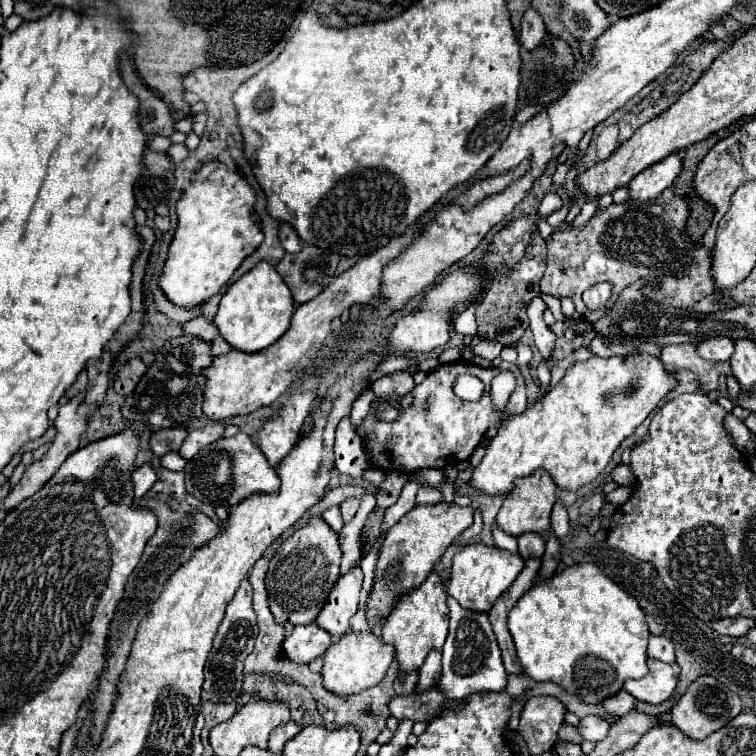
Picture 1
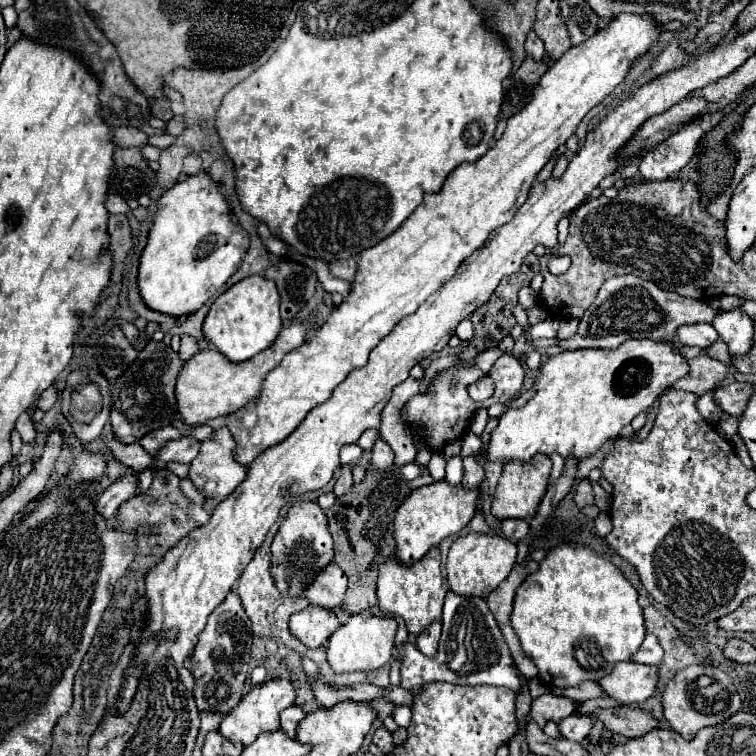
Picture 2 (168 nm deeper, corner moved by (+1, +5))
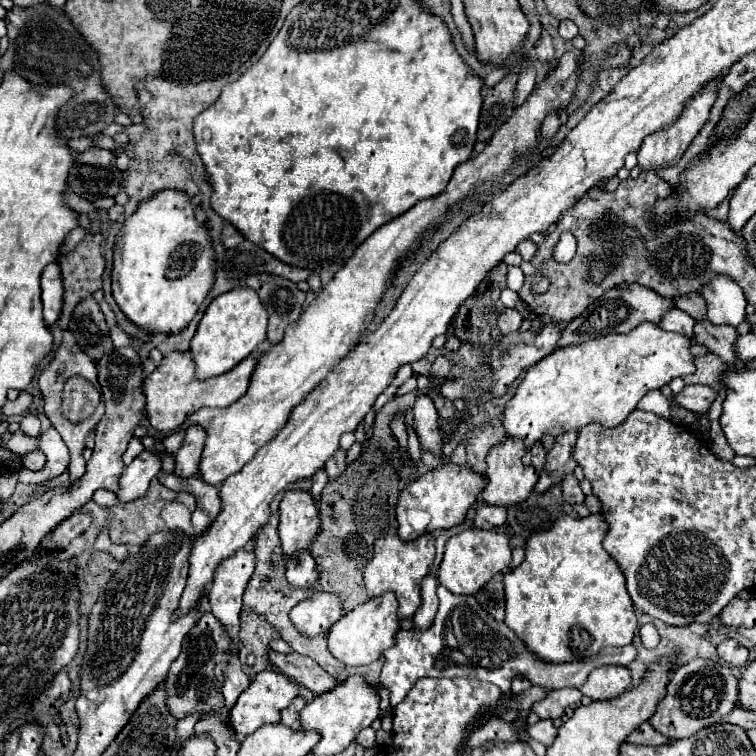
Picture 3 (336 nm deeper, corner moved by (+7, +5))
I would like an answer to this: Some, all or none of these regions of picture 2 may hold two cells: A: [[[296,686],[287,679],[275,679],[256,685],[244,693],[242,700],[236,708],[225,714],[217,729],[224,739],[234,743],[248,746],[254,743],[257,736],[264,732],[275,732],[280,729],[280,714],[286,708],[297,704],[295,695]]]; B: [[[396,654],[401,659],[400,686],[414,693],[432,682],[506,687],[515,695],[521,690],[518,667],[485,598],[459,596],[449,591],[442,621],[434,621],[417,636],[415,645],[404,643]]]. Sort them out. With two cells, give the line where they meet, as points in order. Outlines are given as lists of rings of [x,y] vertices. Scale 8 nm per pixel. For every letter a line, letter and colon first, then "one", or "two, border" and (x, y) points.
A: one
B: two, border (442, 621), (437, 650), (432, 656), (424, 655), (416, 645)

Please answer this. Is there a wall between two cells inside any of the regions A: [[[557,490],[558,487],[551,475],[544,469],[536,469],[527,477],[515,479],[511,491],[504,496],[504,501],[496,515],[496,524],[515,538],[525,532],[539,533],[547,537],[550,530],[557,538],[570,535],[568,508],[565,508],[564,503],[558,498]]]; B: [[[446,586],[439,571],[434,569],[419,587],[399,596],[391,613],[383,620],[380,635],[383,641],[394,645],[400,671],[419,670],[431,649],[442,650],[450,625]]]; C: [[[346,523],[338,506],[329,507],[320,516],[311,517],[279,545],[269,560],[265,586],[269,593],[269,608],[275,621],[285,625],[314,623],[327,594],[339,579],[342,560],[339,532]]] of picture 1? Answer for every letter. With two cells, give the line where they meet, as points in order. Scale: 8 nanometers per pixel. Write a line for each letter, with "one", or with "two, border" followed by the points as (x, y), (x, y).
A: two, border (557, 497), (550, 510), (549, 521), (551, 529)
B: one
C: two, border (319, 516), (329, 525), (338, 534)

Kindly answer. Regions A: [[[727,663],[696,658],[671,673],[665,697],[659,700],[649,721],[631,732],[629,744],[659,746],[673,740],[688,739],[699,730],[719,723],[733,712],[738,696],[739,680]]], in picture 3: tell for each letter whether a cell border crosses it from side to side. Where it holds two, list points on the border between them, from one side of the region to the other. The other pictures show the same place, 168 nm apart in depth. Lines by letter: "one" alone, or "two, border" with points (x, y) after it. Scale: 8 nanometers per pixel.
A: two, border (649, 721), (653, 727), (669, 740)

